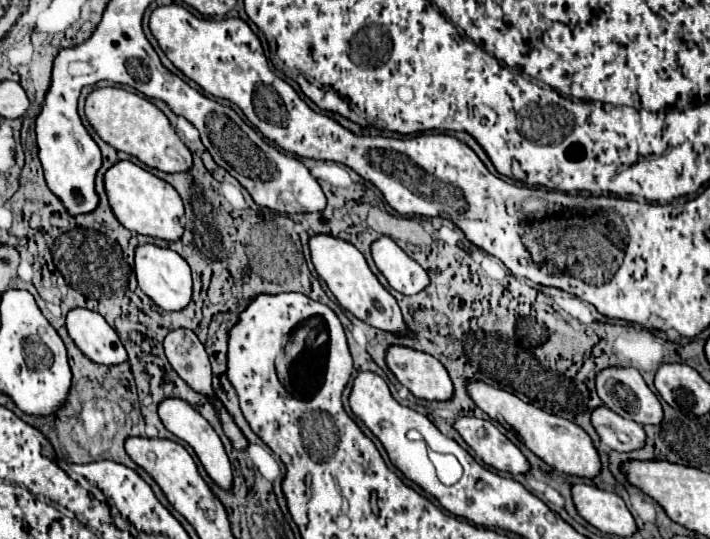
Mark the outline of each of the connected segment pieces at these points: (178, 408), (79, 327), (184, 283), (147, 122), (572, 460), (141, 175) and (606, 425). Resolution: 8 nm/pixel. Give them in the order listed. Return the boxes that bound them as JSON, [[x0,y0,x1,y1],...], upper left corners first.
[[159,398,231,488],[67,308,127,366],[135,244,191,310],[85,88,191,172],[467,380,601,478],[103,160,183,242],[591,406,645,452]]

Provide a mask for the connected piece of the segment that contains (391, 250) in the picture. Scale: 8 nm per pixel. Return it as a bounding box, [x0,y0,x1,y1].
[371,236,429,294]

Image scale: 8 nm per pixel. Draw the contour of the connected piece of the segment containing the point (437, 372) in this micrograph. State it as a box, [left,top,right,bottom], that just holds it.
[385,344,453,400]

